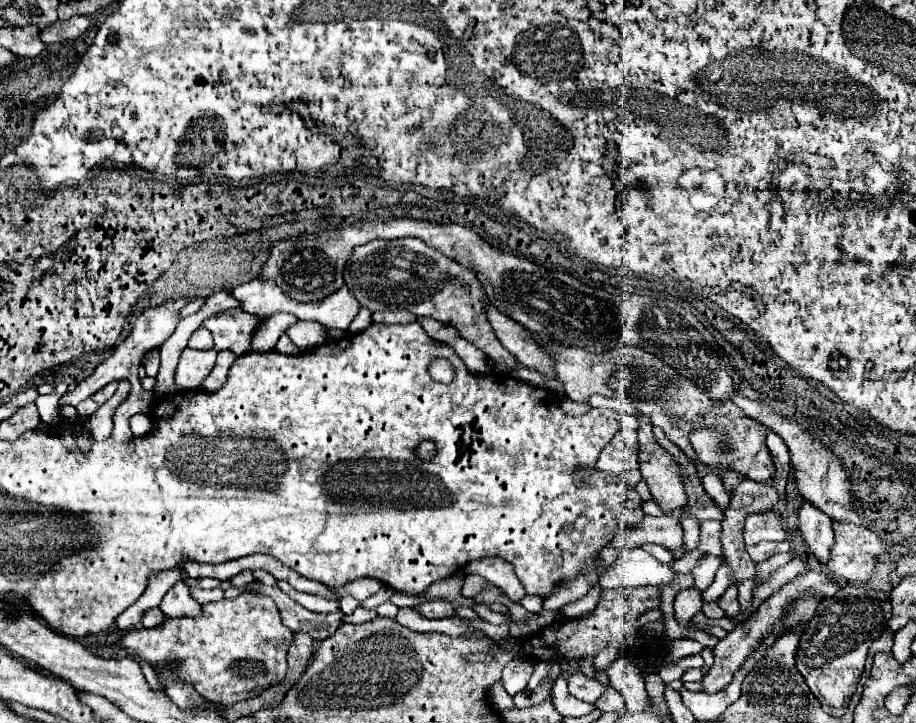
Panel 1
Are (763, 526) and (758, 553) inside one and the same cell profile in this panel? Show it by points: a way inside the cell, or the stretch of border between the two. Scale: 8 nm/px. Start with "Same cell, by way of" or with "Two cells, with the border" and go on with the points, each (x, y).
Two cells, with the border (745, 545), (753, 546), (763, 541), (788, 541)

